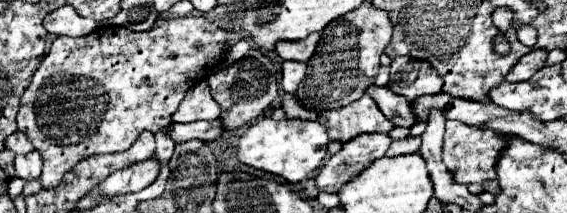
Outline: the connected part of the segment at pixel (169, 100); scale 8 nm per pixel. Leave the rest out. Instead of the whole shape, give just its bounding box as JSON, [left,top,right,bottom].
[18,16,242,188]

